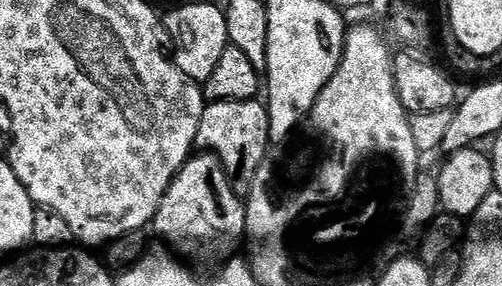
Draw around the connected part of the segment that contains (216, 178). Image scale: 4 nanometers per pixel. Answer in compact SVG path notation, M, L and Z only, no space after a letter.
M196 154L189 158L170 182L156 211L154 229L177 257L185 256L180 257L185 261L224 262L235 253L232 251L239 246L244 231L249 231L250 216L244 213L241 193L236 191L219 158L211 154L200 155L204 156Z

